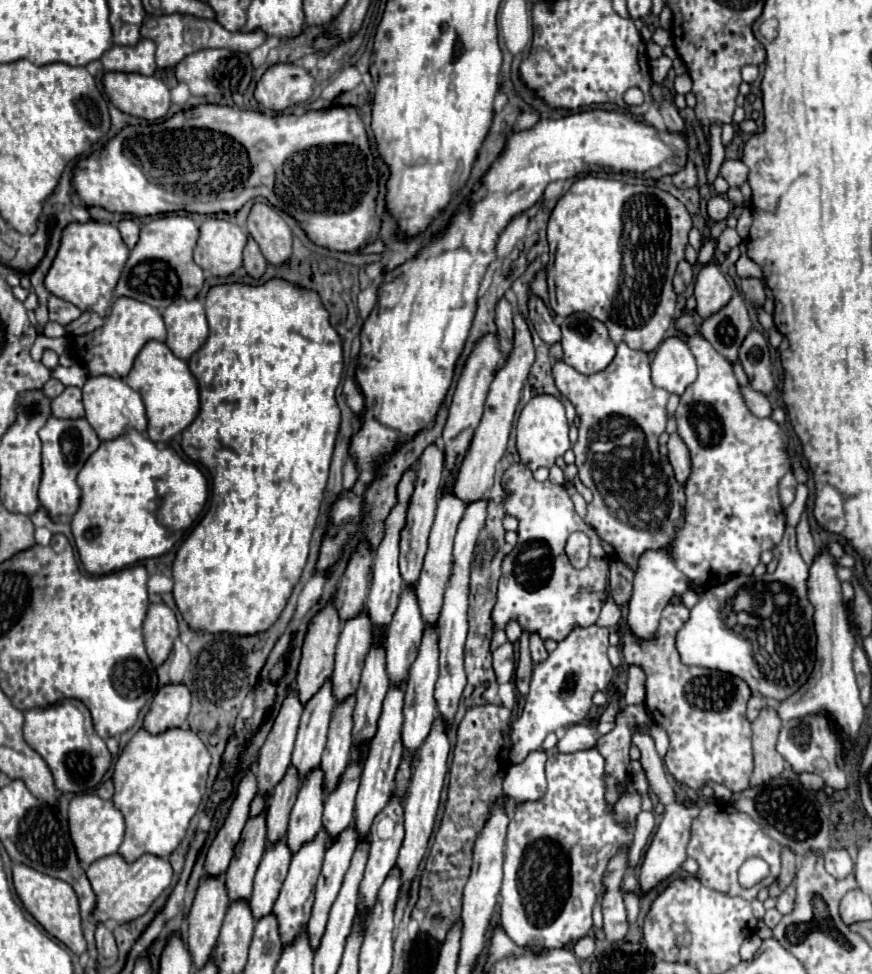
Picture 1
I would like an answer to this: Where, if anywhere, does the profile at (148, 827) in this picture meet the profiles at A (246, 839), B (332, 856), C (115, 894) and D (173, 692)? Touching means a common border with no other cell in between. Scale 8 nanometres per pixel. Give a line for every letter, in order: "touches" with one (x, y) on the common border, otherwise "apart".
A: apart
B: apart
C: touches (139, 857)
D: touches (163, 731)

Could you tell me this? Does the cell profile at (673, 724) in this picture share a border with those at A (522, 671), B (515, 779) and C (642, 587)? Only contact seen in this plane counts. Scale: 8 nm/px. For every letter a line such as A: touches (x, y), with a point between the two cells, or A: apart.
A: apart
B: apart
C: touches (657, 631)

